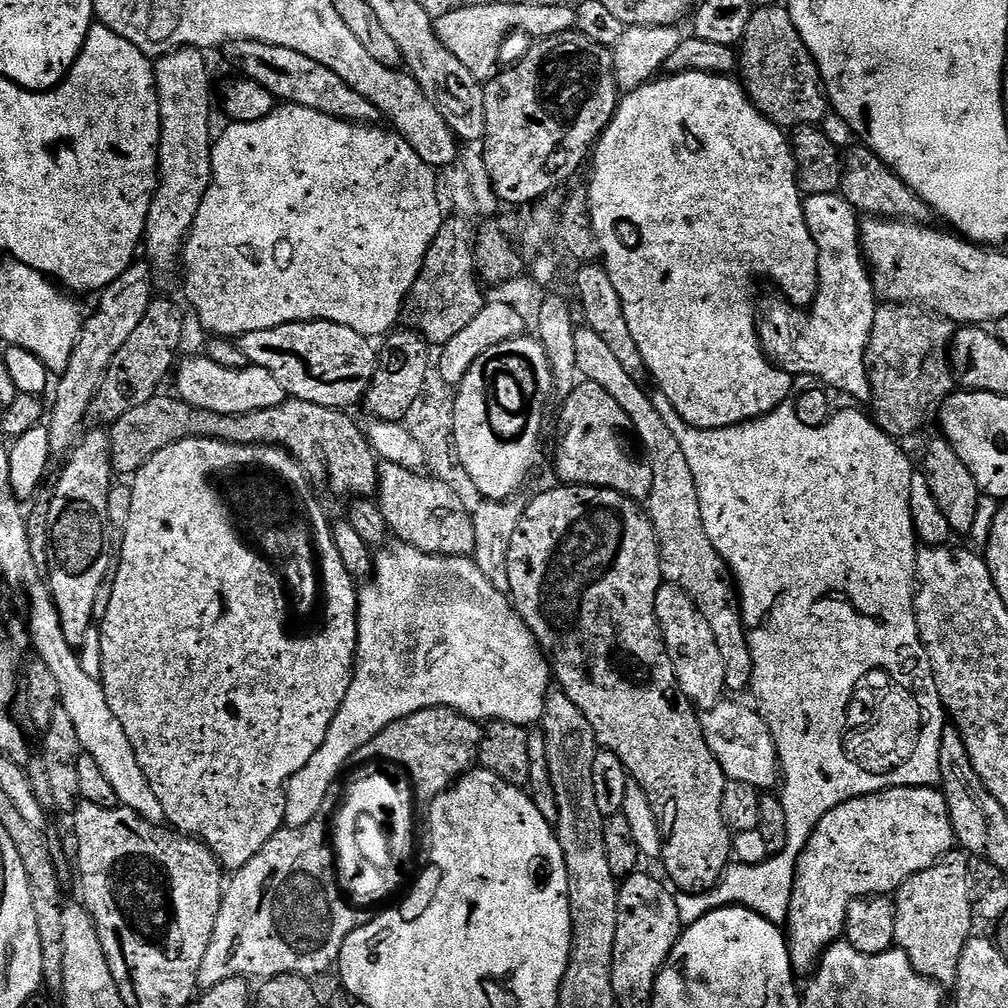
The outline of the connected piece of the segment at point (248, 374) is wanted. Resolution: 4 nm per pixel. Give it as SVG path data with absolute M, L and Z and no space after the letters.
M188 360L179 365L176 376L175 395L190 406L210 410L214 414L250 414L260 410L270 410L274 406L282 406L286 393L282 390L282 382L270 374L270 370L246 367L232 370L216 365L213 360Z

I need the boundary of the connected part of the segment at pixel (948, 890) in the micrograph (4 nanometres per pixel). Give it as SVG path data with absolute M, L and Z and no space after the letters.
M956 850L949 852L937 864L930 866L930 870L914 874L914 878L896 889L894 903L895 947L906 953L917 969L931 976L937 984L955 985L962 950L974 935L969 857Z

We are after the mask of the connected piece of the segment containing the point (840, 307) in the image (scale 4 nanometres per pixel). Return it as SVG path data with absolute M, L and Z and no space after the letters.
M839 194L808 196L804 200L804 217L818 250L820 284L811 301L809 316L803 321L808 331L808 349L788 356L788 360L796 360L796 364L790 365L787 371L817 376L825 389L867 401L872 394L872 384L868 381L866 357L878 311L878 296L860 247L861 217Z

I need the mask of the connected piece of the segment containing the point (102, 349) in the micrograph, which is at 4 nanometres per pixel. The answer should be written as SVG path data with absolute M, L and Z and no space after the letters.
M133 263L110 287L99 293L100 305L93 316L91 313L85 319L84 328L80 331L74 350L70 354L70 362L66 370L58 376L60 385L56 388L56 401L53 402L52 408L50 404L50 419L46 424L53 453L67 453L77 443L85 427L83 424L88 420L88 407L102 386L102 378L106 378L110 362L118 354L118 350L126 346L130 334L138 330L142 318L146 318L154 299L151 275L153 276L153 273L147 263Z

